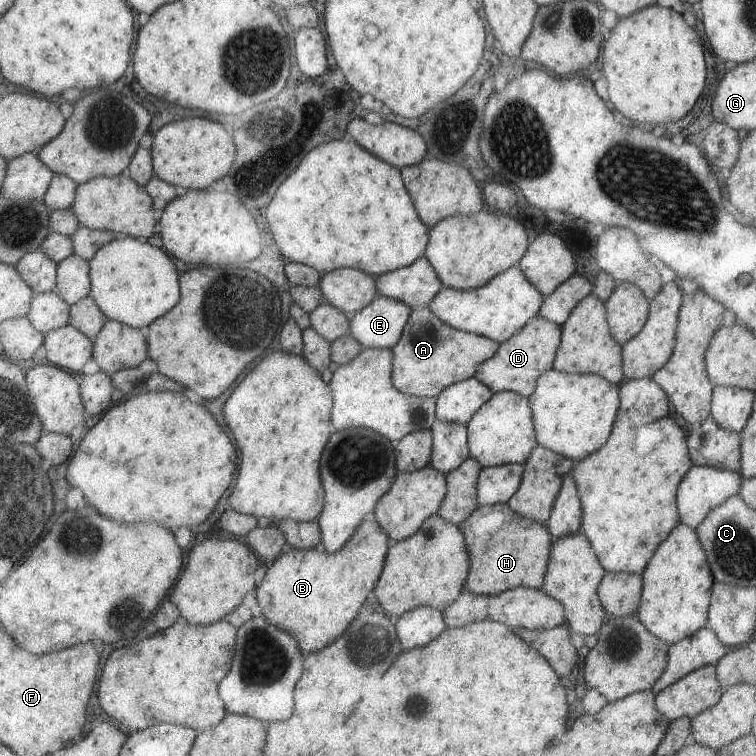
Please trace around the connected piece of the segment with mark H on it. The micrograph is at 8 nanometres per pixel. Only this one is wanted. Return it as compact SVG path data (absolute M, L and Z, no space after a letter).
M497 503L491 506L478 505L478 508L465 521L458 524L458 527L465 535L470 555L470 572L466 578L465 589L473 594L493 596L515 587L542 588L550 555L550 544L553 541L544 524L519 516L507 506L507 503Z

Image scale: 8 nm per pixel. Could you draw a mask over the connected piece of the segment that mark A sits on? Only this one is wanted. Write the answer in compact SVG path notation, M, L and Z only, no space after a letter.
M429 305L417 307L411 313L410 321L407 323L403 336L397 346L394 346L394 383L401 392L405 394L431 398L438 396L446 386L453 385L457 381L473 377L477 368L488 358L498 352L500 343L490 338L451 328L442 319L437 318Z

